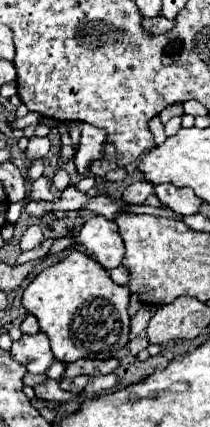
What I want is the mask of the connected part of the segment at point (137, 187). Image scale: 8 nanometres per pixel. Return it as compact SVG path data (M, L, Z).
M148 180L132 182L122 192L122 200L128 202L128 204L150 204L150 206L158 206L158 208L162 206L162 202L154 194L154 184L150 184Z

